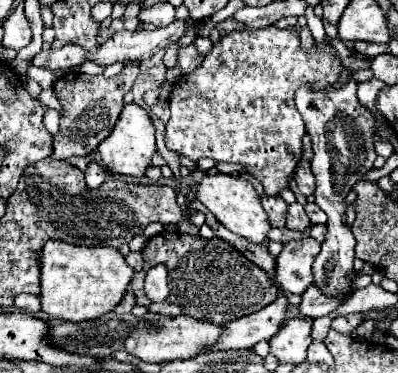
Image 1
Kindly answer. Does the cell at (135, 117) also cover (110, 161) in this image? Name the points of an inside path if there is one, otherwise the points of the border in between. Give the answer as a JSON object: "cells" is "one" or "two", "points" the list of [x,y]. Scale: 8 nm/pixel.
{"cells":"one","points":[[118,140]]}

